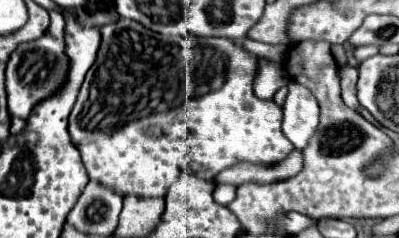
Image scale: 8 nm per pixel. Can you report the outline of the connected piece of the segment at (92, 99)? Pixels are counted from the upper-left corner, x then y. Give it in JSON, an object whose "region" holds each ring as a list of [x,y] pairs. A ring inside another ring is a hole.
{"region":[[[119,18],[115,24],[107,24],[101,28],[101,48],[97,52],[95,64],[91,66],[89,74],[85,76],[85,82],[83,82],[79,96],[77,96],[77,102],[69,114],[69,134],[71,134],[73,144],[81,152],[81,158],[83,158],[83,164],[87,168],[89,178],[97,180],[99,184],[105,184],[105,188],[113,188],[113,192],[121,192],[121,196],[163,198],[167,194],[169,186],[173,184],[173,180],[177,180],[177,176],[181,176],[183,172],[191,172],[195,176],[201,176],[203,180],[215,182],[215,178],[221,170],[225,170],[227,166],[233,166],[241,160],[275,164],[275,162],[283,160],[293,150],[293,144],[281,132],[281,120],[283,120],[281,106],[277,106],[273,100],[259,100],[253,94],[253,80],[255,80],[255,74],[257,74],[259,62],[261,62],[257,54],[249,52],[247,48],[243,48],[241,44],[237,44],[231,38],[197,38],[197,44],[183,42],[181,50],[179,50],[179,42],[181,42],[181,38],[157,34],[153,30],[147,30],[139,22],[127,20],[127,18]],[[149,128],[159,128],[161,136],[147,136]]]}

